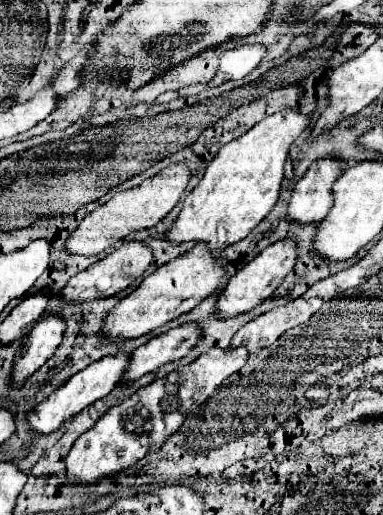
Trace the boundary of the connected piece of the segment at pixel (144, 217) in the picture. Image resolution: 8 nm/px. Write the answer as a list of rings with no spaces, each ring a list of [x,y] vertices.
[[[175,162],[153,178],[143,180],[139,186],[117,192],[109,202],[97,206],[91,214],[83,218],[77,230],[67,240],[67,250],[73,254],[99,254],[101,250],[113,246],[117,240],[125,238],[133,230],[143,230],[155,226],[163,216],[171,212],[181,200],[187,184],[191,180],[191,170],[187,162]]]

